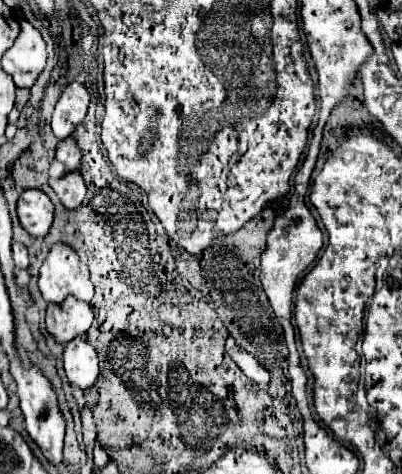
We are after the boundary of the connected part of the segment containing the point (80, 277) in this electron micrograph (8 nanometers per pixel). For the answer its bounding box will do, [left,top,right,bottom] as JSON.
[38,244,94,304]

